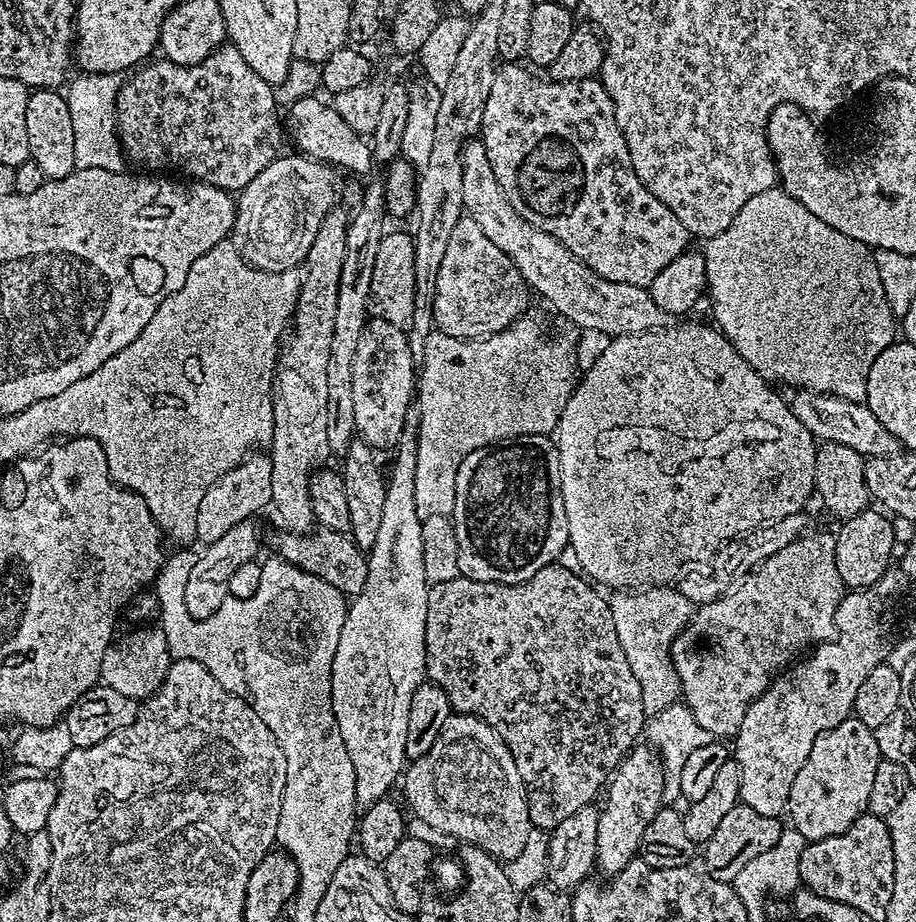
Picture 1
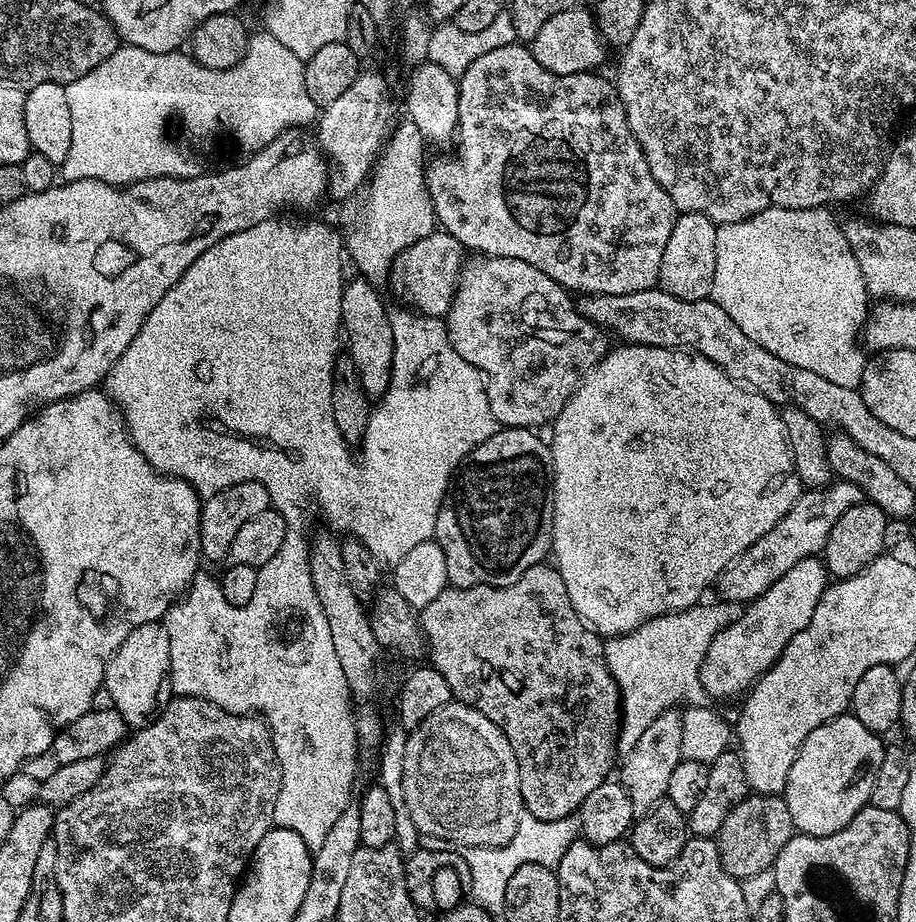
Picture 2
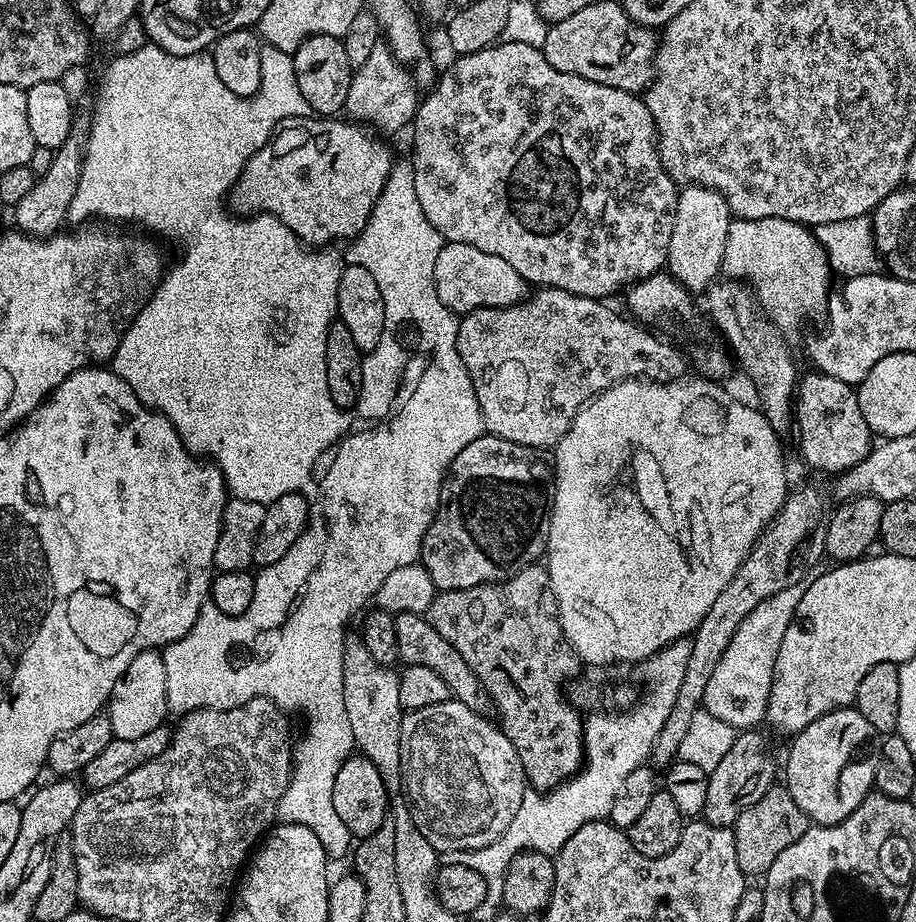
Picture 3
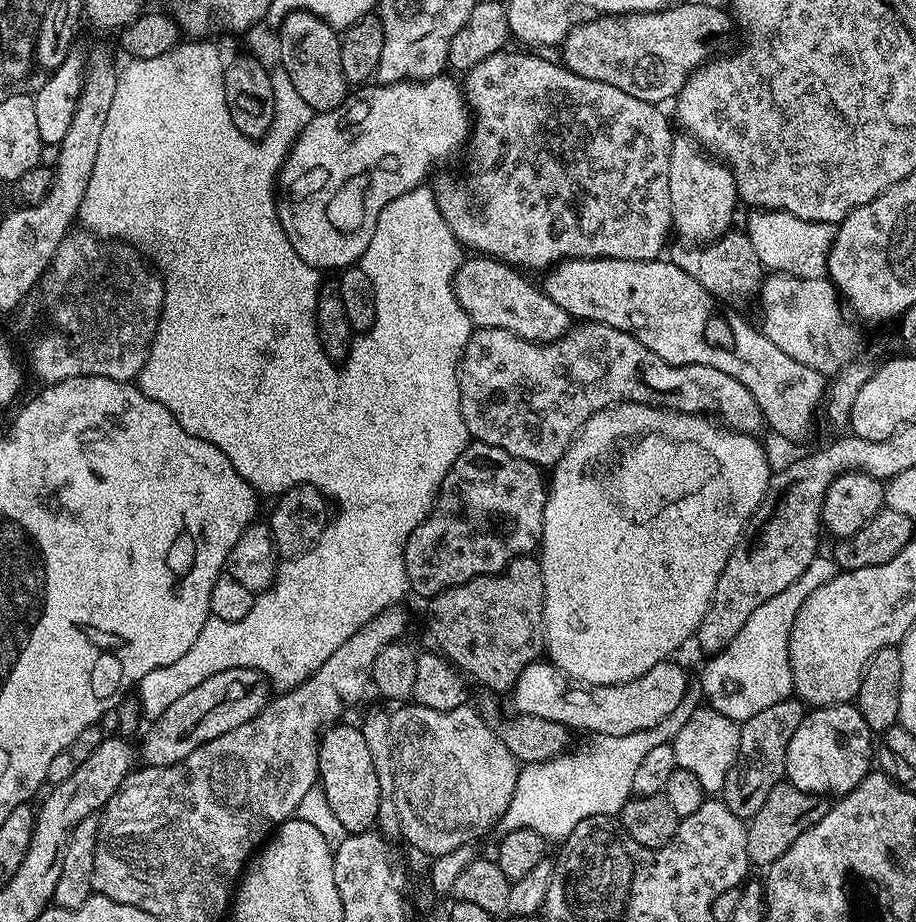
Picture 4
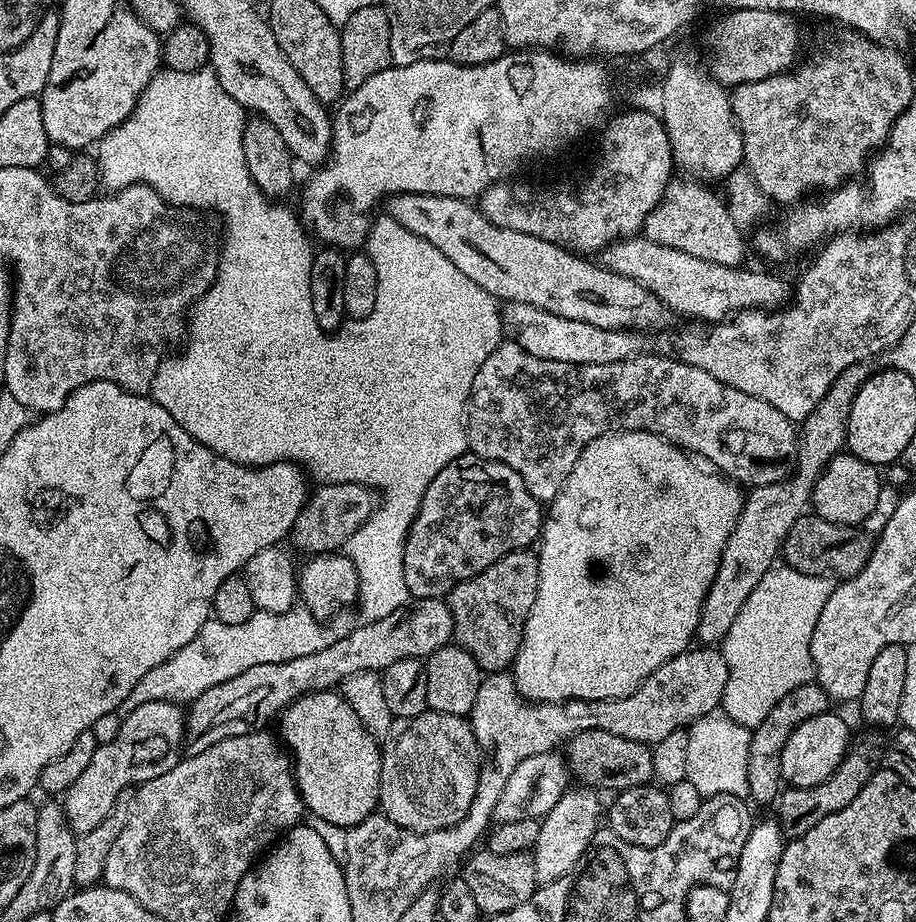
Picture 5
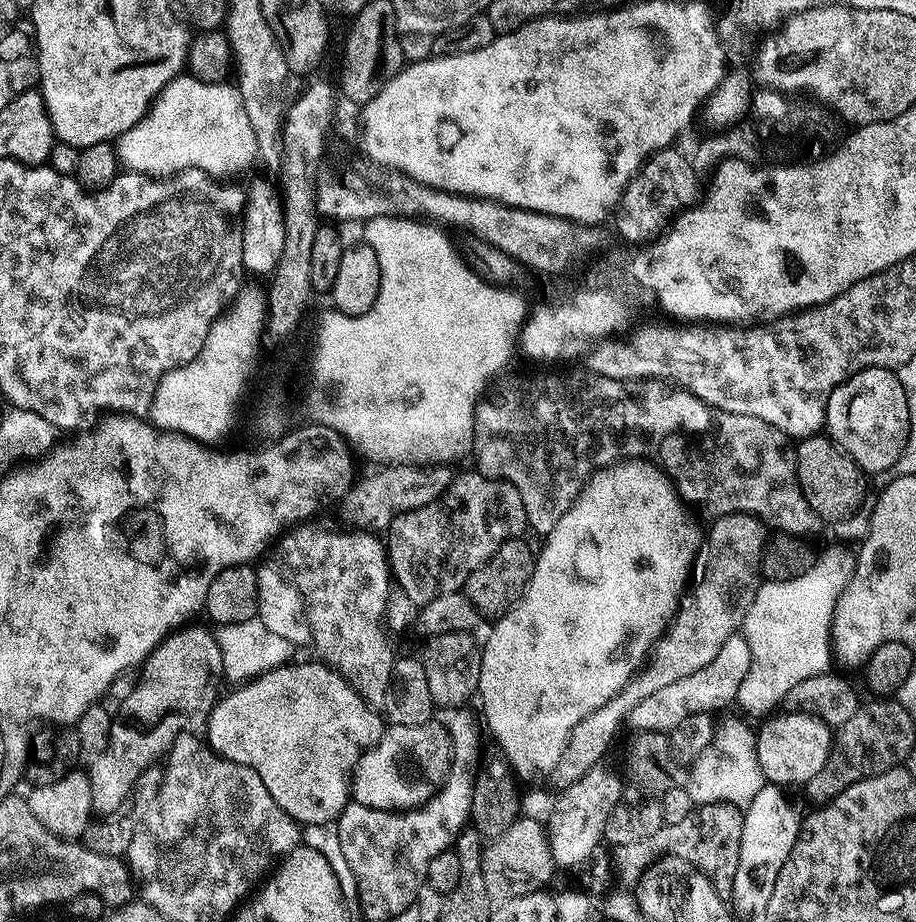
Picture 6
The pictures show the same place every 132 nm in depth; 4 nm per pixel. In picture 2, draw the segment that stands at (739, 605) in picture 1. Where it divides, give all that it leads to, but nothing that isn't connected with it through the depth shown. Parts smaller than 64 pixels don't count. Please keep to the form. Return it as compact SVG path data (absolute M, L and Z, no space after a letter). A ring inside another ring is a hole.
M811 556L798 566L786 570L766 594L753 600L741 611L733 624L728 624L710 642L710 650L704 656L700 667L701 689L705 688L712 696L724 700L727 696L743 697L752 685L774 666L774 662L786 650L790 638L798 634L814 618L814 610L828 589L830 577L823 559Z

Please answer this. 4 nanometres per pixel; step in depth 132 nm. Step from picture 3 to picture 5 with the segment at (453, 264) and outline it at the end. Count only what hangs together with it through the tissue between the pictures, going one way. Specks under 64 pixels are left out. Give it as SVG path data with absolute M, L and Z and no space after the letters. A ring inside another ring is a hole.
M508 302L503 305L500 320L504 323L507 339L511 343L522 346L526 354L534 354L534 358L546 358L550 362L570 362L571 364L609 364L625 360L631 356L639 356L645 351L644 340L639 331L619 328L606 330L602 326L590 326L590 322L578 322L570 318L562 318L559 314L550 314L550 310L542 310L538 306L530 306L526 302Z

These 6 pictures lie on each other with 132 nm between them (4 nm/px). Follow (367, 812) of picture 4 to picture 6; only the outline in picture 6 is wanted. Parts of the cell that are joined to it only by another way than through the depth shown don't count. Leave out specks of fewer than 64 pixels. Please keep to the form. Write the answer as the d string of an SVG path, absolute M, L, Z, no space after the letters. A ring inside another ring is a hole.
M315 662L316 664L296 663L286 663L280 668L275 668L266 674L256 677L255 680L241 683L239 686L233 687L236 689L229 696L221 695L217 699L215 706L212 707L212 713L208 716L206 744L207 747L219 753L220 756L226 756L229 760L234 760L239 764L253 768L258 774L258 778L262 778L262 786L266 786L266 790L270 790L270 798L274 798L274 802L278 802L278 806L282 806L282 810L286 810L286 814L290 814L290 818L294 818L297 824L301 826L308 824L332 824L340 819L340 815L344 812L344 807L350 802L352 779L356 770L356 764L360 761L360 756L363 752L367 752L369 748L377 744L382 738L386 727L386 720L377 709L368 705L337 674L335 668L329 668L323 662Z

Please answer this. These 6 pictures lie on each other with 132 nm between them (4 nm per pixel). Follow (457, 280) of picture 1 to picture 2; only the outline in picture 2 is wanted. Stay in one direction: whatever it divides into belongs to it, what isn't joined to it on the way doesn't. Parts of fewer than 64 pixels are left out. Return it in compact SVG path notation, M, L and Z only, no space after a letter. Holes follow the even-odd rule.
M483 254L473 255L460 269L460 281L456 284L456 293L448 310L446 327L448 340L454 346L454 350L458 350L458 354L462 354L462 358L466 362L470 362L470 366L474 366L484 377L488 389L490 410L494 414L497 425L506 428L536 430L539 429L539 424L551 425L556 415L562 410L562 406L566 406L566 402L574 394L574 390L580 385L581 380L610 350L609 337L604 329L599 328L597 324L590 322L581 314L573 293L558 282L554 282L554 278L550 278L550 274L542 274L542 270L538 270L538 266L530 266L530 262L522 262L518 258L502 258L501 256L485 256Z

